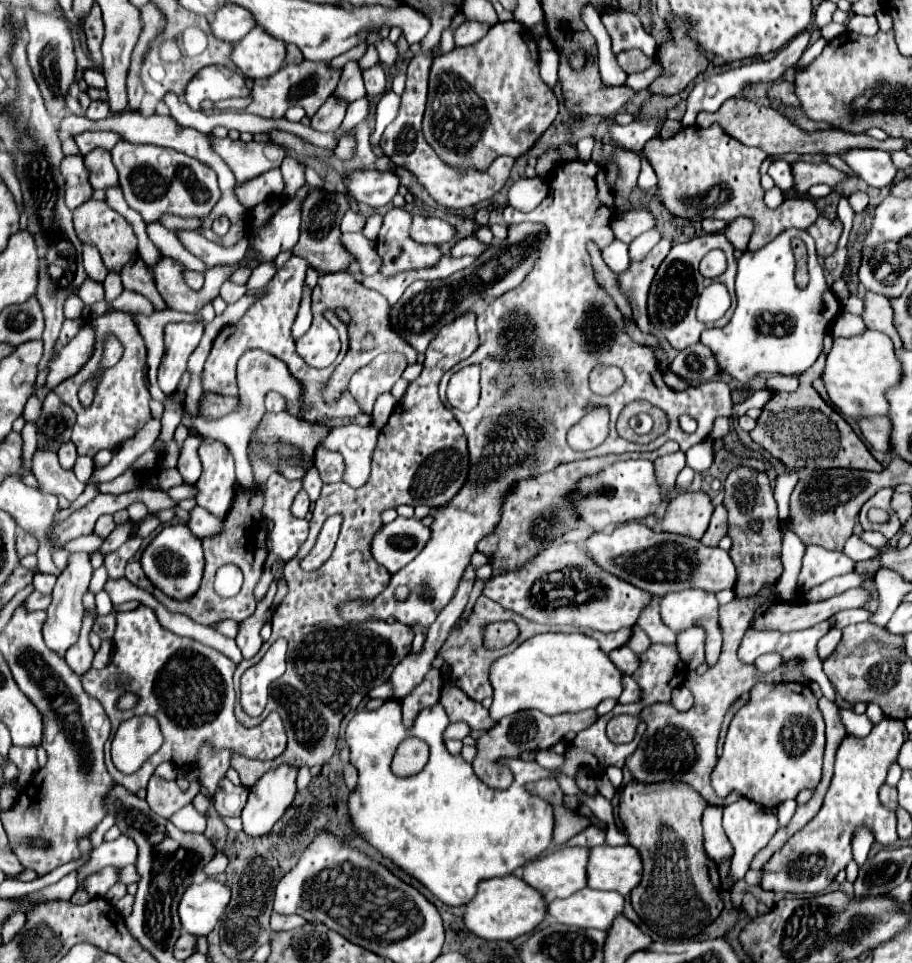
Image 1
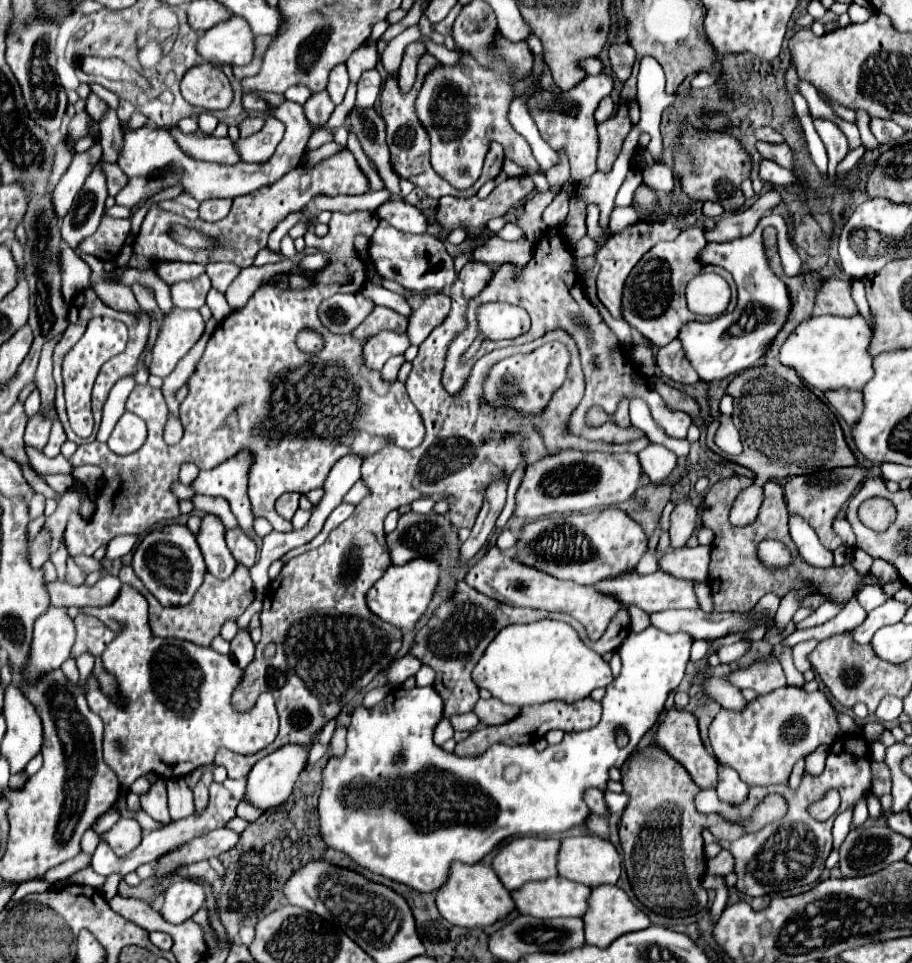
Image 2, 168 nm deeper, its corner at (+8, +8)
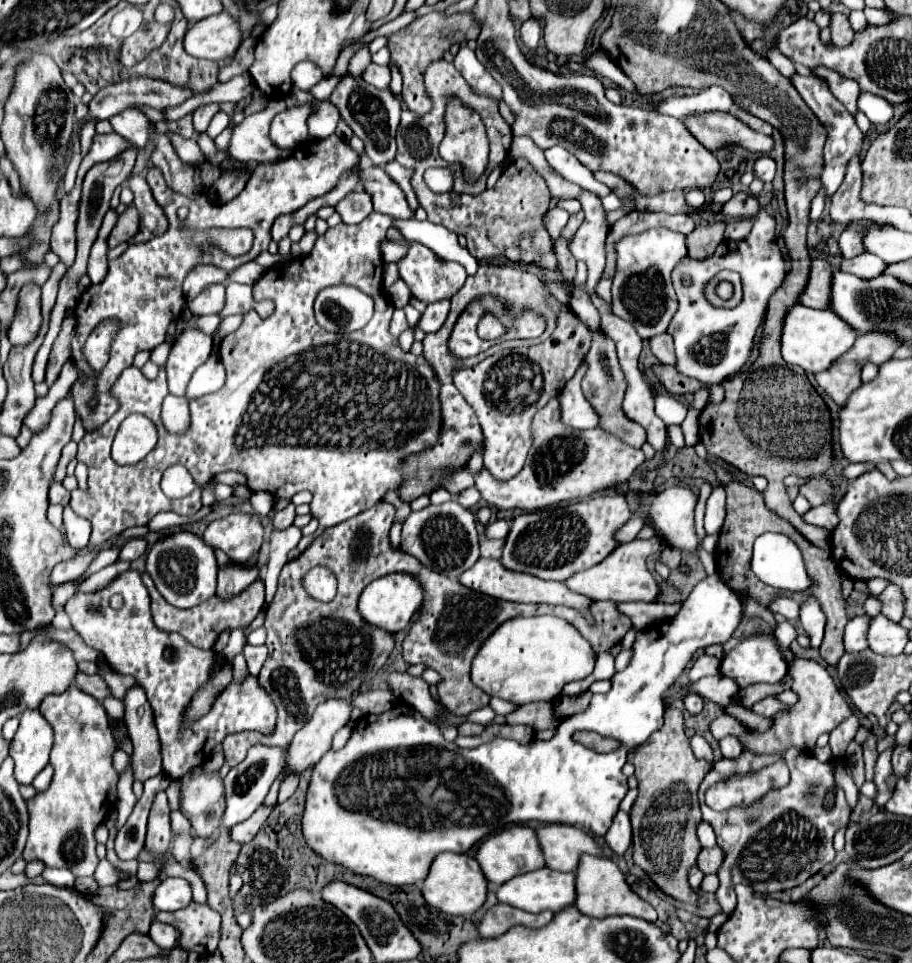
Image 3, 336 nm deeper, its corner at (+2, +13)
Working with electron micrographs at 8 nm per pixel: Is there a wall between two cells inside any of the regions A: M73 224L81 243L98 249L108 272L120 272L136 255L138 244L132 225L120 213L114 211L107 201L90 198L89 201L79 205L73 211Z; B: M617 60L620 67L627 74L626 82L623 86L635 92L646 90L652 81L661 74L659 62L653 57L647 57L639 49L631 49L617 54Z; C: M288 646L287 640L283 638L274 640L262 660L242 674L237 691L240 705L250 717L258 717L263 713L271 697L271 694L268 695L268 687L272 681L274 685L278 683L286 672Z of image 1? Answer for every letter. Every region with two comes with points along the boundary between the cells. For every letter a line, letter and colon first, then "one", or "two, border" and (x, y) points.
A: one
B: two, border (654, 59), (647, 68), (627, 74)
C: one

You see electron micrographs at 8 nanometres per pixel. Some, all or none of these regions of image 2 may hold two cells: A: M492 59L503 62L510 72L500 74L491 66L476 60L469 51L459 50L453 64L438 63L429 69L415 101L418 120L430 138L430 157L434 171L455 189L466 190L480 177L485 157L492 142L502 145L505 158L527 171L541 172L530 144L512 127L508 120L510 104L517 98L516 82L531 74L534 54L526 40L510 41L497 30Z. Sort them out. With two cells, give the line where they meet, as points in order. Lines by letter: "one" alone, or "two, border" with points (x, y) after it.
A: one

